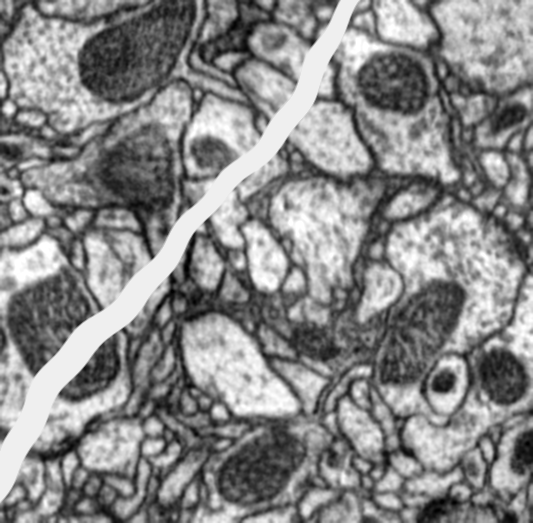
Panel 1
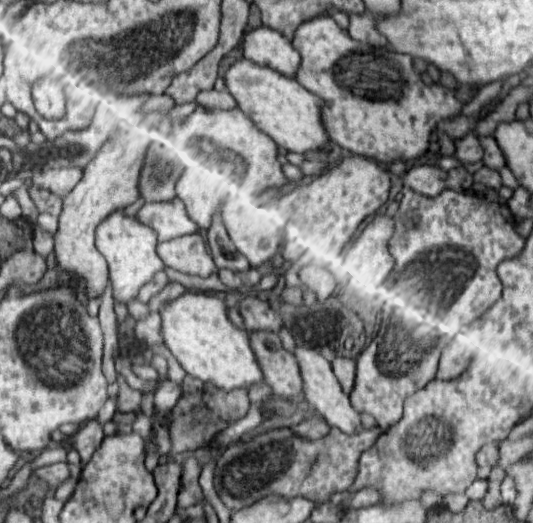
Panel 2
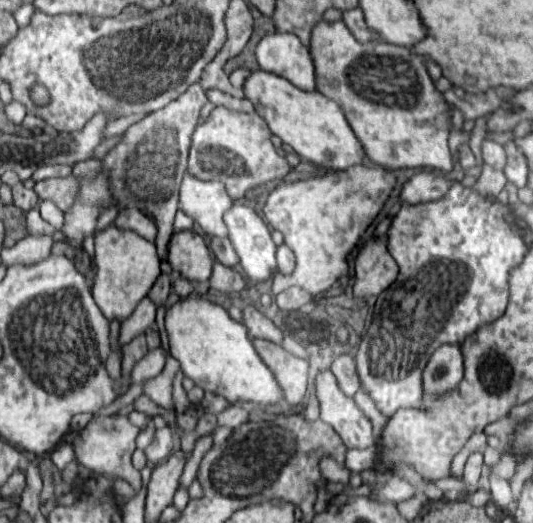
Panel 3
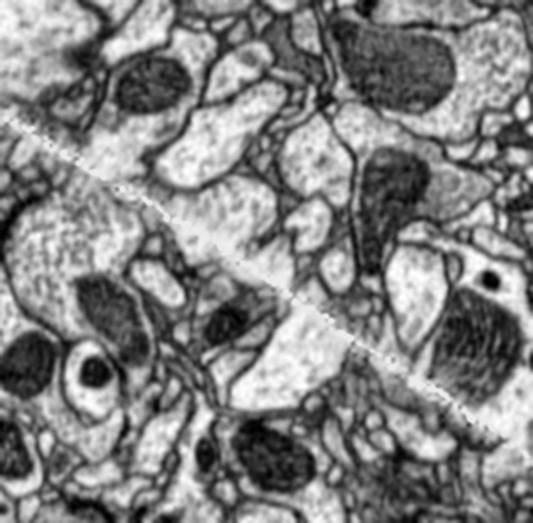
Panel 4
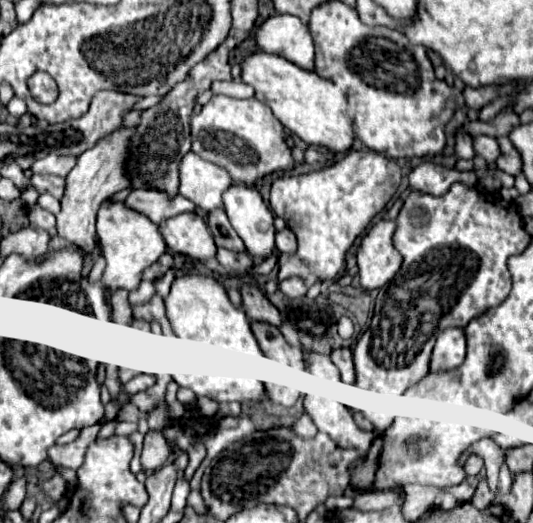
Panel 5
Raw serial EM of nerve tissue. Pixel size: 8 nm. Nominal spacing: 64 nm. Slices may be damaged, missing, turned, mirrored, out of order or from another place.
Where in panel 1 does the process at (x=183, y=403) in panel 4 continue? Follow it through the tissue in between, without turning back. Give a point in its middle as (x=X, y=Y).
(x=366, y=435)

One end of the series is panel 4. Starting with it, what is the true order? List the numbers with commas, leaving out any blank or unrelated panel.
4, 1, 3, 5, 2

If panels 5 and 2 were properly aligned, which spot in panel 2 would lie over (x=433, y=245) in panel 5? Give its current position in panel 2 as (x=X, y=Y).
(x=424, y=249)

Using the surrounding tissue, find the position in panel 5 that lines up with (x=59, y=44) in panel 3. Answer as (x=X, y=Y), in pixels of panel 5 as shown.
(x=61, y=37)

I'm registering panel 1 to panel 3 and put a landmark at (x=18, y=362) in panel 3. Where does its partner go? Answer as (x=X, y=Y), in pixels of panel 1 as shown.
(x=16, y=349)

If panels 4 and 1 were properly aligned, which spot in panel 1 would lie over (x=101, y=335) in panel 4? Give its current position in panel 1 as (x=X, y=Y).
(x=432, y=349)

